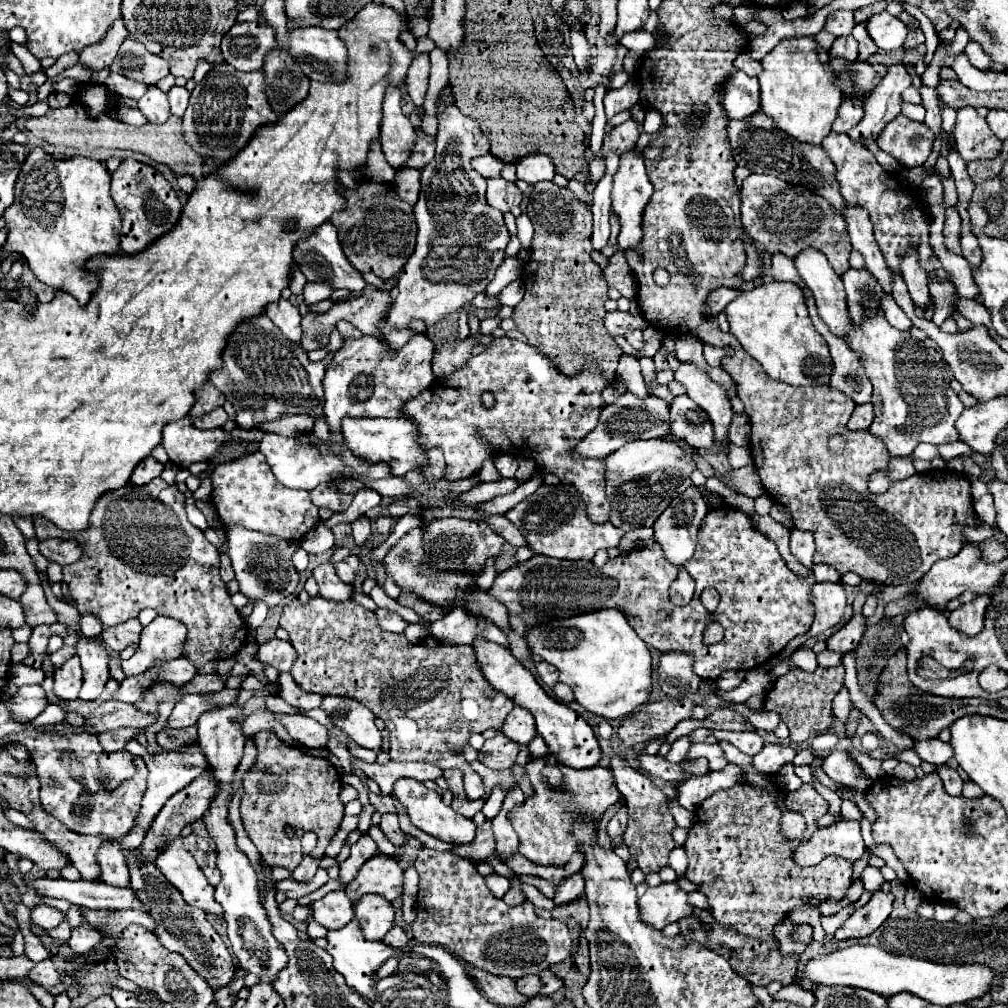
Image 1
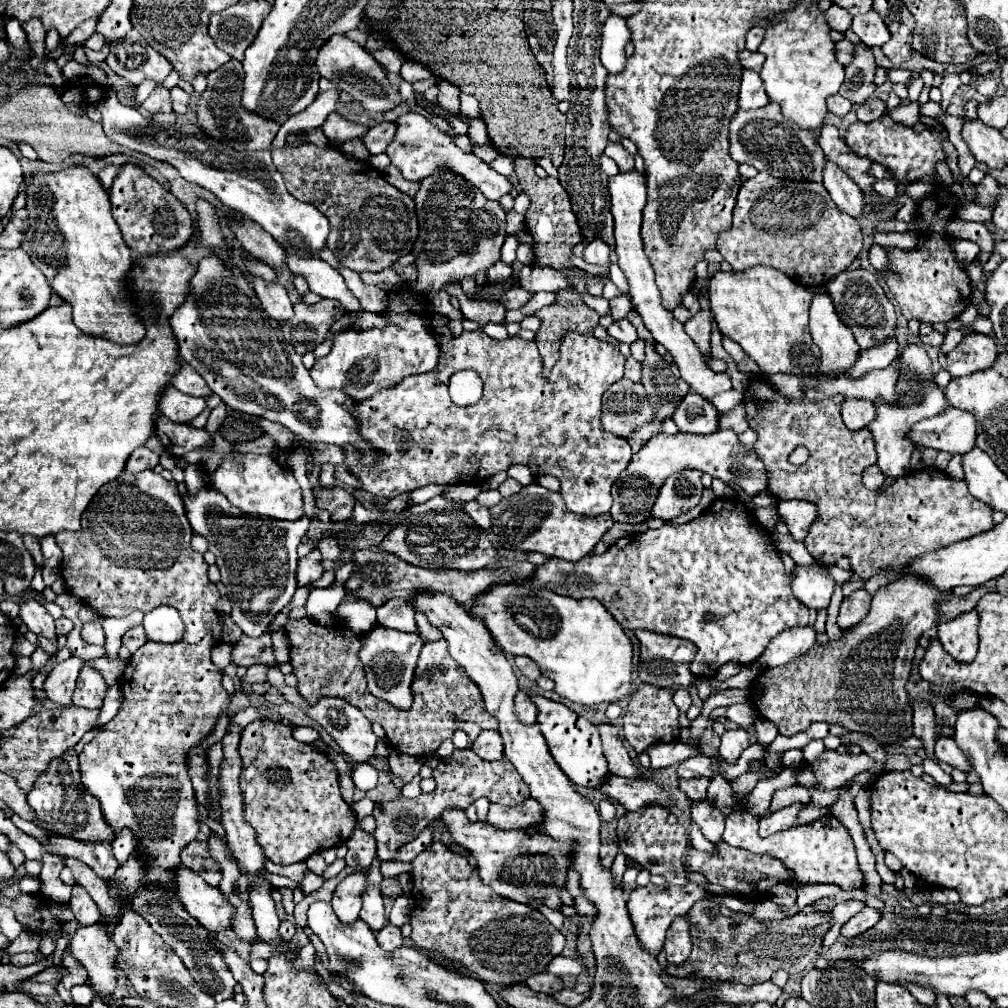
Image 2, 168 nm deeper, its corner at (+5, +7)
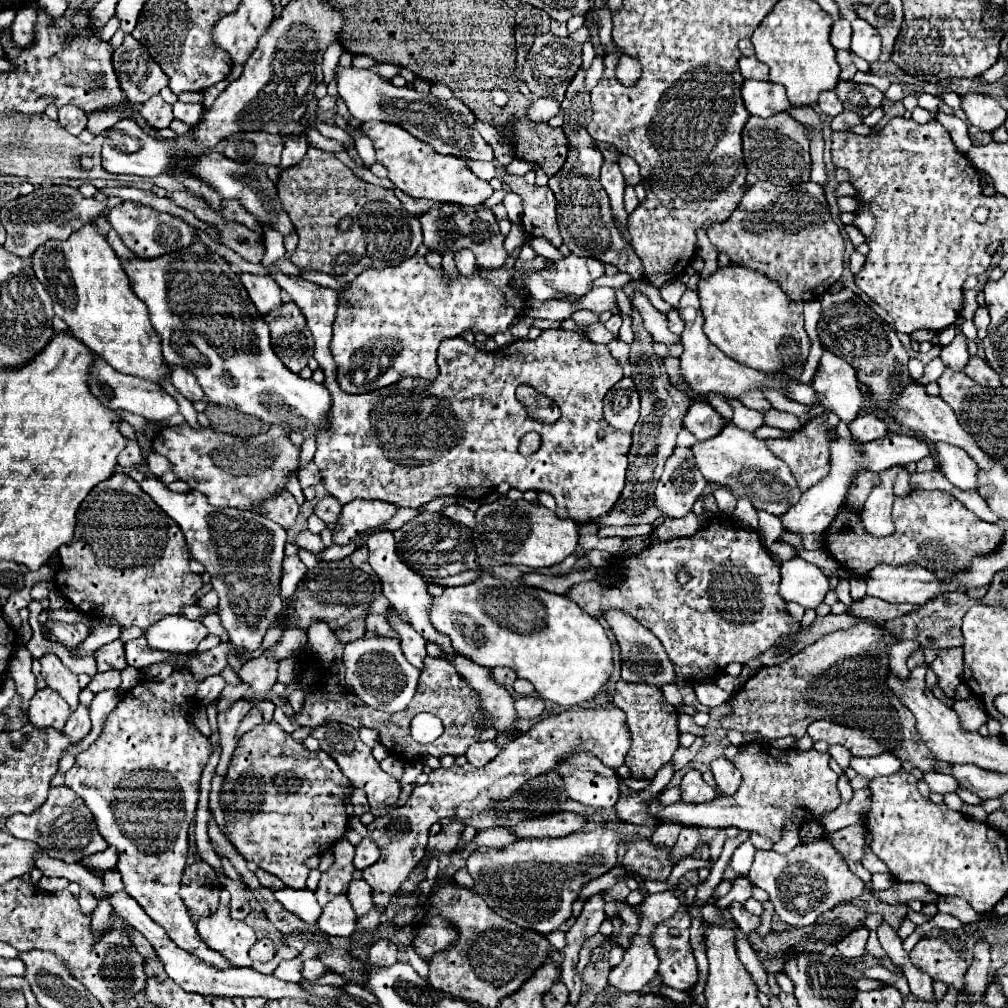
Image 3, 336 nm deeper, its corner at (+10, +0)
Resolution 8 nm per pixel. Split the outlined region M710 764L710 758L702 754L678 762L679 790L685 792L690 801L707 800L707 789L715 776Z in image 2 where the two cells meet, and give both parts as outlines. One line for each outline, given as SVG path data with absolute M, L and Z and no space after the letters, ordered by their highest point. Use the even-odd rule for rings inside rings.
M704 755L692 756L678 762L676 773L682 779L694 778L713 778L715 774L712 772L710 758Z
M712 778L679 779L679 790L692 802L707 800L707 789Z

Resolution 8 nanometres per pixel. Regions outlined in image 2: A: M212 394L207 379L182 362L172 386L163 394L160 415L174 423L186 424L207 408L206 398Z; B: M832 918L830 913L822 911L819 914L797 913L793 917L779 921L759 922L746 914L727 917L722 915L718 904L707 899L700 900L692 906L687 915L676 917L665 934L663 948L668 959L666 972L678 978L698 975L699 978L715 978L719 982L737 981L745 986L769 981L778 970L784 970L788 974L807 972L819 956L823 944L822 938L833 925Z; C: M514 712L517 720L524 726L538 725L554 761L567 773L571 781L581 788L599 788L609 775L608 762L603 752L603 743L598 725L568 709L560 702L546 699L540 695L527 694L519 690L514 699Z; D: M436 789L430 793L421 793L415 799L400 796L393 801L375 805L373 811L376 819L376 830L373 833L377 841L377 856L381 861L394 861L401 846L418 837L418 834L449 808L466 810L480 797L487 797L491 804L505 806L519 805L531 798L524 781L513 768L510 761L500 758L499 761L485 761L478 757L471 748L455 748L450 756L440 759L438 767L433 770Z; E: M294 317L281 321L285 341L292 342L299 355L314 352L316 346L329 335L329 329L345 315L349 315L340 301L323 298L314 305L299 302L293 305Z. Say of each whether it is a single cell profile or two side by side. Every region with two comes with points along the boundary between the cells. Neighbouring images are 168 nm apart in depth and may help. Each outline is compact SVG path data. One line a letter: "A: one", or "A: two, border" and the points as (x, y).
A: two, border (172, 386), (188, 395), (205, 398)
B: two, border (687, 915), (688, 932), (691, 942), (691, 949), (687, 959), (678, 963), (668, 962)
C: two, border (529, 694), (536, 708), (537, 723)
D: one
E: one

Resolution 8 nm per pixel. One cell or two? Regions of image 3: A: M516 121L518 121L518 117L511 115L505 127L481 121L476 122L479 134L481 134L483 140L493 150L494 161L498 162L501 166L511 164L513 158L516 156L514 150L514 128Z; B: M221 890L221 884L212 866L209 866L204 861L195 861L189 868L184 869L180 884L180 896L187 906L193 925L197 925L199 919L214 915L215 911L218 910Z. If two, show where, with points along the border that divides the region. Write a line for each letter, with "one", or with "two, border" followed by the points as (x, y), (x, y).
A: one
B: one

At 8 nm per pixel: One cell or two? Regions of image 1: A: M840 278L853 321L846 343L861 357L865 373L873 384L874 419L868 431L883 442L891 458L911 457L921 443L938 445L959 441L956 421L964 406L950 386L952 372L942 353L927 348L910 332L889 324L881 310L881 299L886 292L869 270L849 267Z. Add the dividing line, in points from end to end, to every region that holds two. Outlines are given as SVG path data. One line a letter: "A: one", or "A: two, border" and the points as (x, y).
A: two, border (880, 310), (875, 313), (868, 310), (861, 317), (860, 321), (853, 322)

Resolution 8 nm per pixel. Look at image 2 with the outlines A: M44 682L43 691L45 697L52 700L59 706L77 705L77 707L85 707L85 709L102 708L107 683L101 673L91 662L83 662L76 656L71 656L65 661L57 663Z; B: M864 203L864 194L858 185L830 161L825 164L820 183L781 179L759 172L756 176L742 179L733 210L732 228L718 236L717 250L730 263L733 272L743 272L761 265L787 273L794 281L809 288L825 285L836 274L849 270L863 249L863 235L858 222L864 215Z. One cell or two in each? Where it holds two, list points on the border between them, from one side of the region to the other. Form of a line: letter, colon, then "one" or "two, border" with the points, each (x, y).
A: two, border (83, 662), (71, 696), (73, 703)
B: two, border (822, 182), (835, 206), (841, 212), (858, 221)

